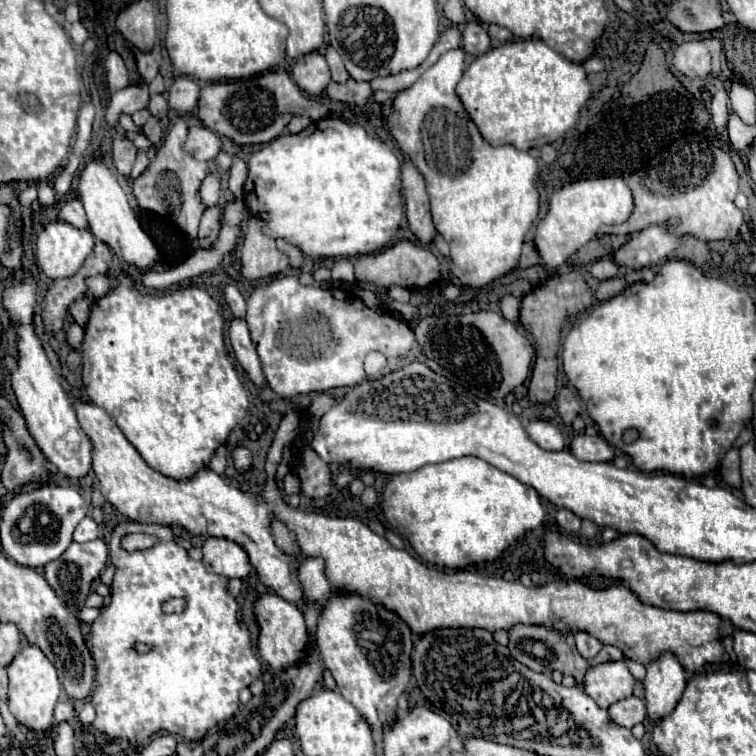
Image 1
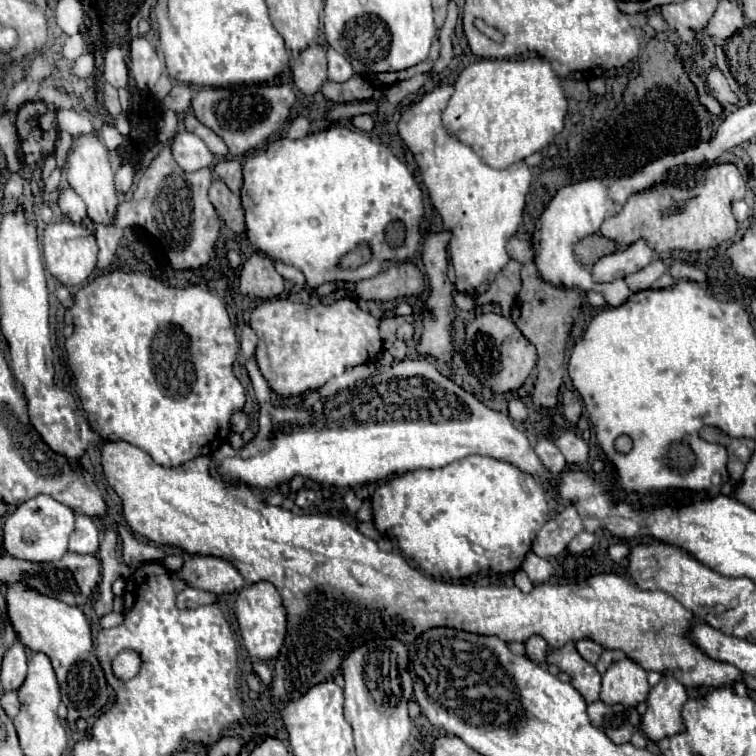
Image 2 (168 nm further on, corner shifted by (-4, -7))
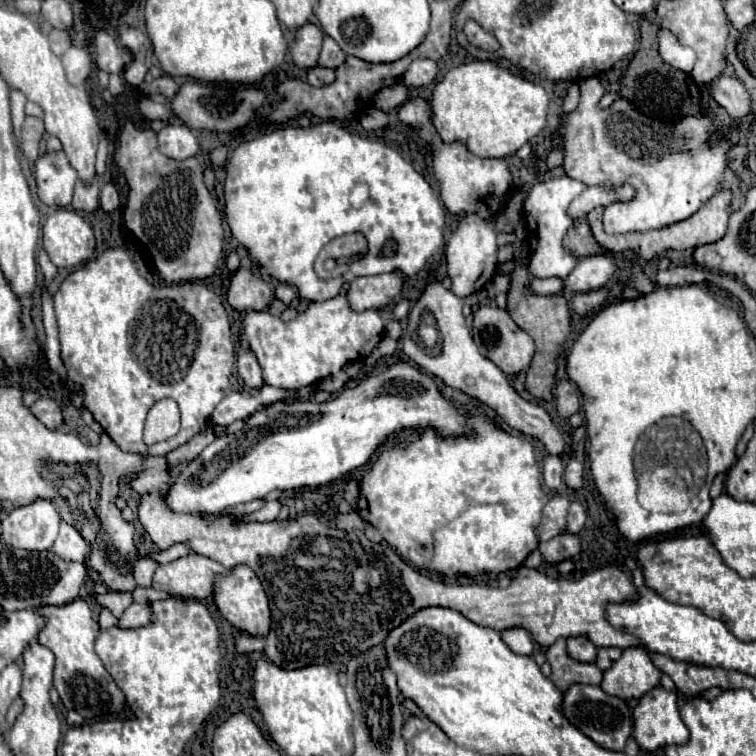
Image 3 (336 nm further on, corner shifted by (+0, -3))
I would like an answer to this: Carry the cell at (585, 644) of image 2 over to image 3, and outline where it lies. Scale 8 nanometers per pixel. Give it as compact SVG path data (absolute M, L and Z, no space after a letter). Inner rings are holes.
M568 637L568 655L572 655L572 659L582 663L594 663L596 653L598 649L588 637Z

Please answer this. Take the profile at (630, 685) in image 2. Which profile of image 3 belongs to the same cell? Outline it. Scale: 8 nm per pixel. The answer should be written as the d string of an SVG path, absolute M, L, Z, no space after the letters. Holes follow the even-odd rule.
M624 649L622 657L604 671L602 691L620 699L640 699L660 683L660 671L652 665L646 649Z

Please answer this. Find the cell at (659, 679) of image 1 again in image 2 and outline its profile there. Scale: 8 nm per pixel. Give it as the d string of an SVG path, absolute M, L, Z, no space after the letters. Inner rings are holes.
M664 675L662 681L650 689L646 699L648 709L642 715L642 733L654 743L680 733L684 729L682 705L686 699L684 685L676 677Z

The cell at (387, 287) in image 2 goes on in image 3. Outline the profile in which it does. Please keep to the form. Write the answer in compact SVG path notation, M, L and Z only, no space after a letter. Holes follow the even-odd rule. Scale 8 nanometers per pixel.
M398 271L372 277L358 277L350 283L348 301L352 303L354 311L380 309L394 301L394 297L402 291L402 283L404 277Z

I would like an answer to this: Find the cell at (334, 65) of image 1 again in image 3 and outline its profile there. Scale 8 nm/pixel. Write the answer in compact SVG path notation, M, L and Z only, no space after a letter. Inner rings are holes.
M324 35L324 45L322 45L322 53L320 53L318 65L320 67L328 67L328 69L336 69L344 61L346 61L346 55L344 55L344 51L340 51L338 43L332 37Z

